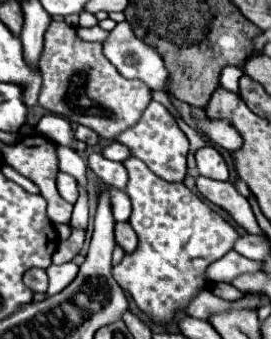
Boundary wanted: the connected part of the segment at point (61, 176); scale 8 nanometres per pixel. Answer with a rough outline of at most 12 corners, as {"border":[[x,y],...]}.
{"border":[[57,173],[57,191],[69,203],[77,201],[77,181]]}

